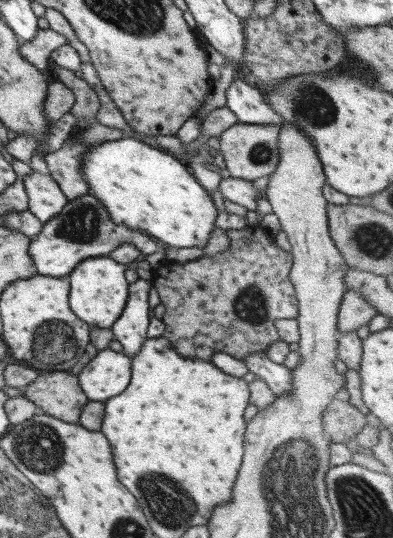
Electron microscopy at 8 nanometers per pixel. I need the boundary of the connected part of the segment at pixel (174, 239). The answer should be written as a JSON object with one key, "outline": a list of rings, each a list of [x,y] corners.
{"outline":[[[128,137],[113,142],[105,141],[99,146],[91,146],[82,154],[80,175],[87,185],[88,193],[105,207],[111,222],[138,234],[149,235],[160,246],[200,248],[205,246],[209,232],[214,229],[213,221],[218,211],[211,198],[186,168],[186,162],[178,161],[161,149]]]}

